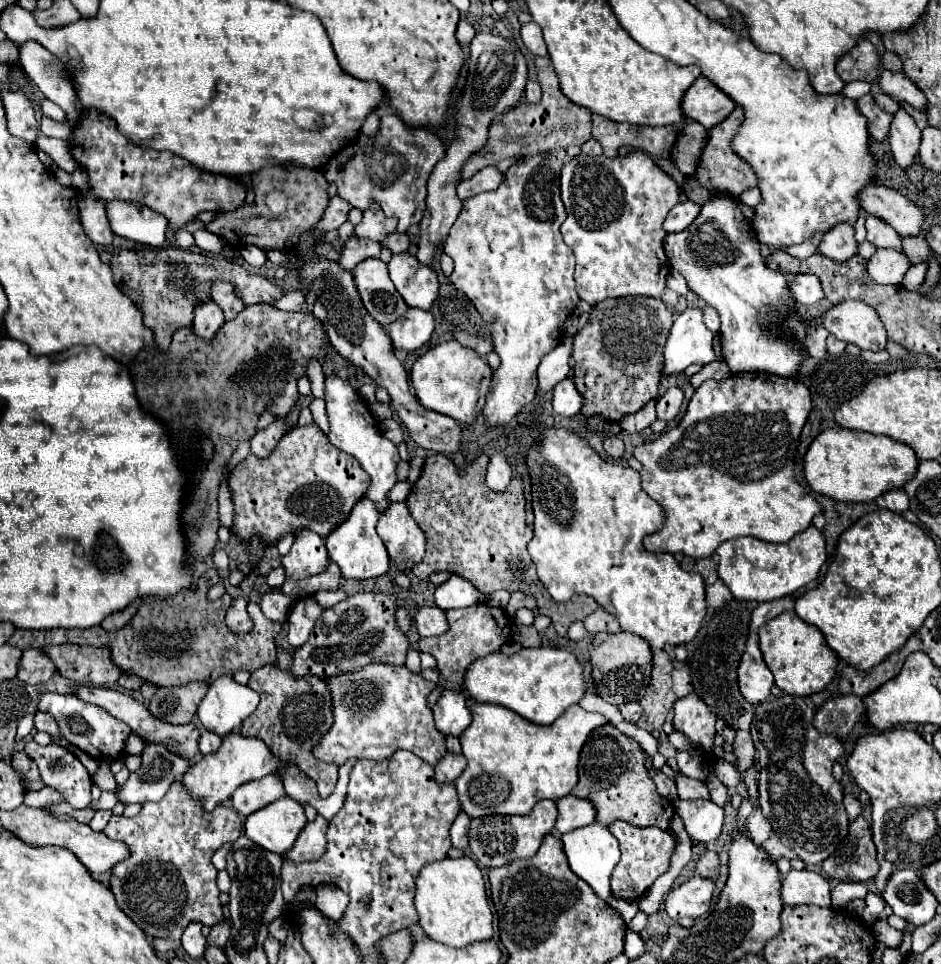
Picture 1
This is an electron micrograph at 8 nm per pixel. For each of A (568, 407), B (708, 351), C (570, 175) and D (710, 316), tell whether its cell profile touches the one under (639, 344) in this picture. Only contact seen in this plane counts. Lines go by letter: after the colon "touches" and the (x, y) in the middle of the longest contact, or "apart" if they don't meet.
A: touches (579, 394)
B: touches (663, 347)
C: touches (627, 295)
D: apart

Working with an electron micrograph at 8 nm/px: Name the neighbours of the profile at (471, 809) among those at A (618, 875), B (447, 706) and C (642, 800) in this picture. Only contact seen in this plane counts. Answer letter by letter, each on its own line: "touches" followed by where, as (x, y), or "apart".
A: apart
B: touches (469, 724)
C: touches (580, 753)

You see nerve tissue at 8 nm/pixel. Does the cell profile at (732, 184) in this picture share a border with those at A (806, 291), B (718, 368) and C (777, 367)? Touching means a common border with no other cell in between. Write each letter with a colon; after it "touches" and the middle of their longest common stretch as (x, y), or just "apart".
A: apart
B: apart
C: touches (729, 194)

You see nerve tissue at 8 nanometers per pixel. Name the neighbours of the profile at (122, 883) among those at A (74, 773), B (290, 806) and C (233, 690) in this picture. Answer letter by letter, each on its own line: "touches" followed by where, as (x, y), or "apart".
A: apart
B: touches (242, 826)
C: apart

